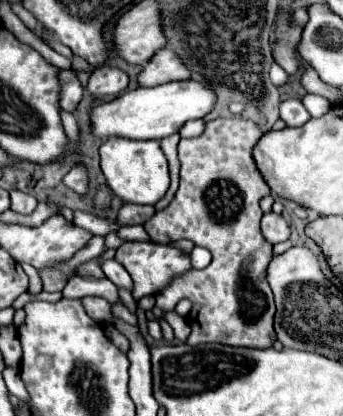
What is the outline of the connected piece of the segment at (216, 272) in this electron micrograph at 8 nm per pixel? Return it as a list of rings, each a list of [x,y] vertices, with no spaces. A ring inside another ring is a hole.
[[[218,118],[218,120],[212,120],[206,124],[206,130],[202,136],[198,138],[182,138],[180,140],[180,146],[178,146],[178,152],[180,152],[180,160],[182,160],[182,168],[180,168],[180,188],[174,196],[174,200],[164,208],[164,210],[158,210],[150,220],[146,220],[146,232],[150,236],[152,242],[162,242],[162,244],[170,244],[170,242],[176,242],[180,238],[188,238],[192,240],[196,246],[202,246],[202,248],[208,248],[212,252],[212,262],[210,266],[202,270],[191,269],[186,272],[184,276],[176,276],[166,288],[162,288],[162,291],[155,296],[155,306],[162,309],[164,312],[172,311],[175,308],[177,302],[183,298],[190,298],[192,300],[192,310],[188,314],[188,324],[192,328],[192,334],[188,338],[188,344],[190,346],[198,346],[198,344],[208,344],[208,342],[218,342],[218,344],[228,344],[228,346],[246,346],[246,348],[270,348],[272,342],[276,340],[276,334],[274,334],[274,328],[272,328],[272,318],[274,318],[274,296],[272,296],[272,290],[266,282],[266,268],[272,260],[272,244],[262,236],[260,232],[260,218],[262,218],[262,210],[258,206],[260,198],[268,196],[270,194],[270,186],[264,182],[262,174],[258,172],[256,168],[256,162],[252,158],[252,150],[254,146],[258,144],[258,140],[264,136],[264,132],[258,128],[258,124],[250,122],[250,120],[242,120],[242,118]]]

